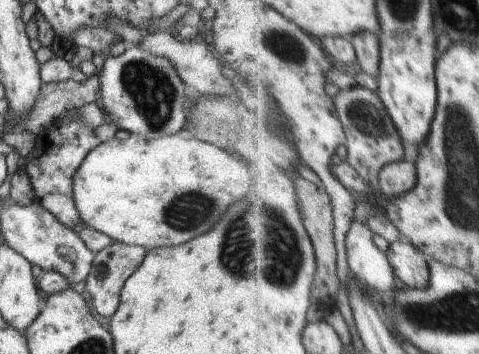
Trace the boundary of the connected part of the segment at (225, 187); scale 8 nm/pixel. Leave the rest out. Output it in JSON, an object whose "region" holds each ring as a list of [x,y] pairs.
{"region":[[[181,129],[176,134],[153,139],[127,135],[125,139],[110,138],[100,142],[89,153],[85,153],[85,159],[73,173],[71,195],[80,221],[89,229],[103,233],[111,241],[139,245],[145,250],[151,250],[179,245],[201,233],[207,233],[221,219],[223,211],[227,211],[231,203],[245,197],[251,181],[257,185],[255,191],[258,191],[259,185],[268,185],[271,174],[267,165],[248,163],[244,158],[237,157],[237,154],[223,147],[219,149],[207,143],[205,138],[199,141]]]}

